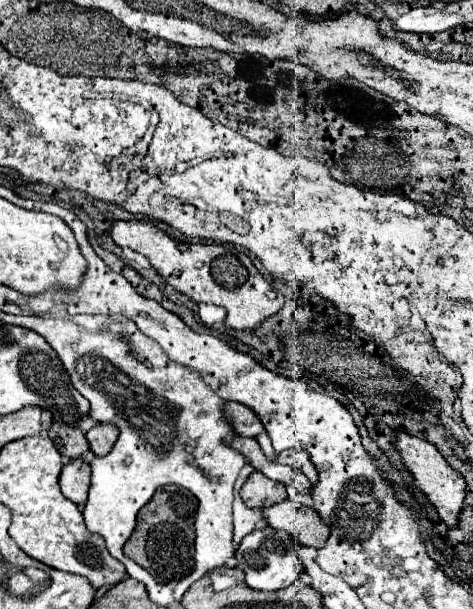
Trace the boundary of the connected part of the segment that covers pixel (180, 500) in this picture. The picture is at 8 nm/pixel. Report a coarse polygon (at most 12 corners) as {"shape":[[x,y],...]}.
{"shape":[[158,489],[124,555],[160,583],[194,567],[190,491]]}

